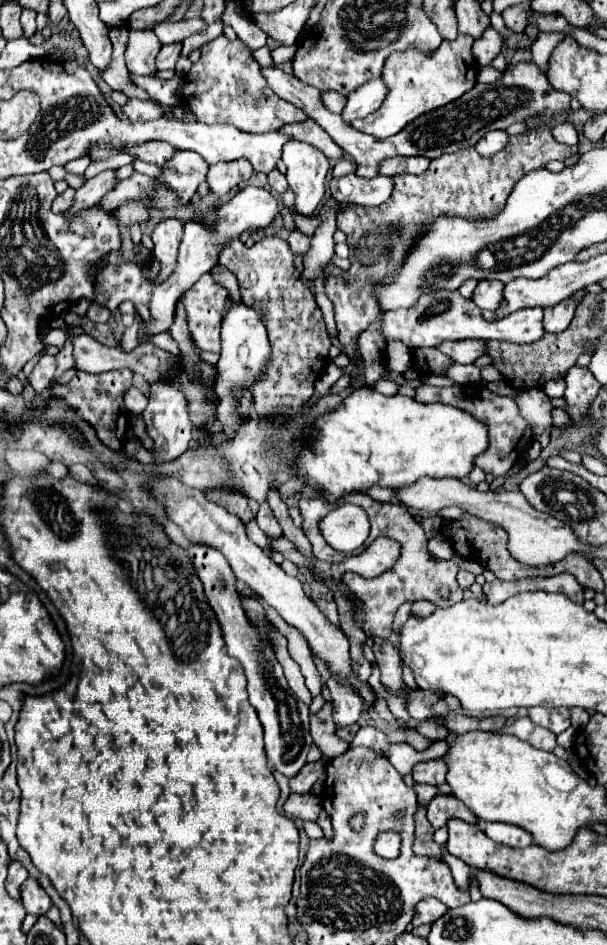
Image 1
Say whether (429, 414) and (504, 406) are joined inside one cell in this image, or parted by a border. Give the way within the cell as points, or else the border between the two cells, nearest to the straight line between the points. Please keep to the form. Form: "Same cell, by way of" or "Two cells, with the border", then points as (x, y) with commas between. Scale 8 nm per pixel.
Two cells, with the border (415, 398), (417, 401), (426, 404), (439, 402), (467, 411), (468, 414), (474, 415), (483, 423), (486, 423), (489, 436)

